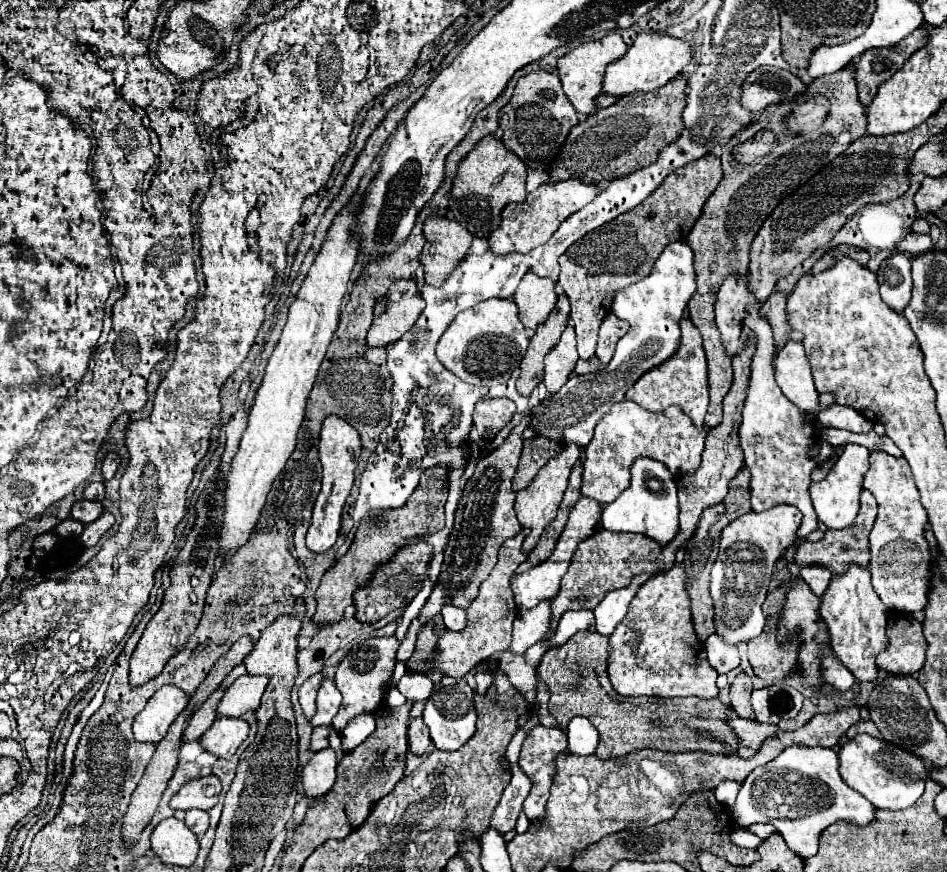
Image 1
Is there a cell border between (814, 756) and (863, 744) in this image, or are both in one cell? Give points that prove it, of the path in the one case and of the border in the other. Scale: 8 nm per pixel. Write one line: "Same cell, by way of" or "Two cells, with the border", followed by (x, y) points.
Two cells, with the border (836, 749), (839, 761), (838, 771), (842, 781), (848, 787), (854, 789), (854, 791), (860, 793), (875, 808)

